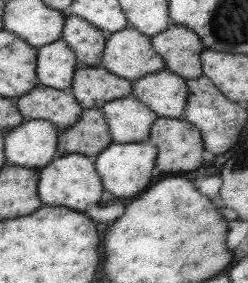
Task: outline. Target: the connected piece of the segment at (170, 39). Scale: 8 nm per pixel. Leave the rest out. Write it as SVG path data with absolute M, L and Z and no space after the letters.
M172 23L164 31L151 36L151 47L162 57L165 67L186 80L203 74L200 43L196 33L180 24Z

